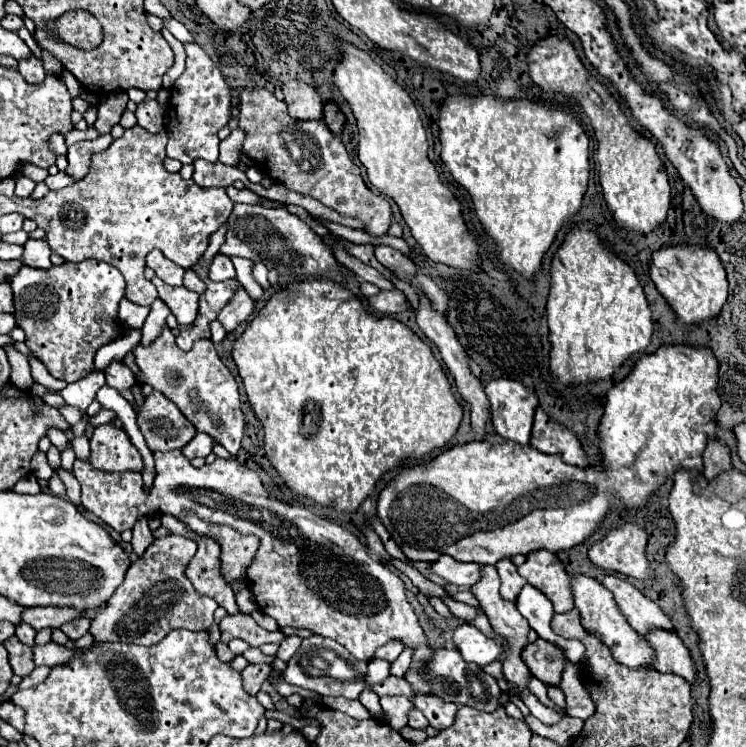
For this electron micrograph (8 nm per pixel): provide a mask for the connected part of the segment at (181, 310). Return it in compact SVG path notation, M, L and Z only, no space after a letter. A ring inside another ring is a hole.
M158 276L152 278L156 290L158 290L158 298L166 302L166 306L172 310L172 314L176 316L180 326L190 326L198 314L198 294L190 292L188 288L180 286L168 286L166 282L162 282Z

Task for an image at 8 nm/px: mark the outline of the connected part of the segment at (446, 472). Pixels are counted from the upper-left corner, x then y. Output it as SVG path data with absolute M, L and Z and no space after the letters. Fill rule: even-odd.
M664 344L654 354L640 356L630 374L608 390L608 404L598 428L604 468L582 470L564 464L558 454L548 456L532 446L510 442L456 444L432 460L404 468L394 476L380 492L378 518L412 562L434 562L438 556L448 554L458 562L496 564L502 558L542 548L550 552L568 550L596 532L612 504L622 508L642 506L678 468L702 468L702 452L708 440L704 426L714 420L720 408L716 388L718 360L710 348Z

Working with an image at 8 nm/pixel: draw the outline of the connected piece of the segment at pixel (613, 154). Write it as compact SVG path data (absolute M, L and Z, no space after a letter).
M554 34L540 38L528 52L528 74L544 92L570 96L588 114L598 140L596 162L600 164L600 184L614 220L640 234L658 228L670 208L670 184L664 162L656 152L656 144L632 128L616 98L586 70L572 42Z

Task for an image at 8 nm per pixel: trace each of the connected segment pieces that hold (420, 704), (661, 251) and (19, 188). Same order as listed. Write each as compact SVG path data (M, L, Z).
M412 696L412 702L436 730L450 728L450 722L454 722L454 716L458 712L456 704L444 702L438 696Z
M662 244L652 254L650 278L656 284L658 292L674 308L678 320L684 324L694 324L718 316L728 298L726 270L718 254L698 244Z
M26 176L16 178L16 196L20 196L20 198L30 196L32 190L34 190L34 186L36 186L36 182L30 180L30 178L26 178Z

